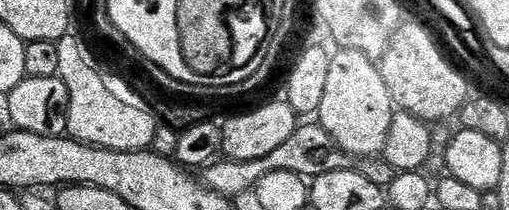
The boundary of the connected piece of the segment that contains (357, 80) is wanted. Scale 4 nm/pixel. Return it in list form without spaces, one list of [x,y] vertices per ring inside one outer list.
[[[340,50],[327,64],[325,93],[317,112],[318,126],[338,150],[348,157],[375,157],[382,152],[389,133],[393,106],[378,66],[361,52]]]

